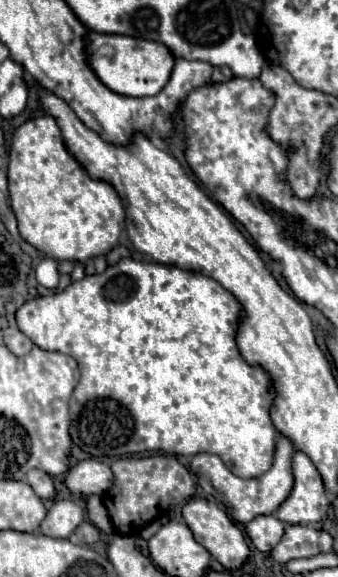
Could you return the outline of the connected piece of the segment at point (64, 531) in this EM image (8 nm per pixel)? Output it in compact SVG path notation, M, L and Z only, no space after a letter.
M70 499L56 501L46 519L40 523L40 531L50 537L70 537L74 529L84 521L84 509Z

